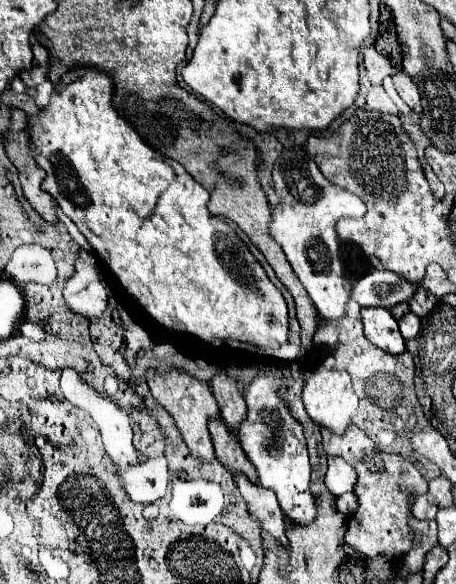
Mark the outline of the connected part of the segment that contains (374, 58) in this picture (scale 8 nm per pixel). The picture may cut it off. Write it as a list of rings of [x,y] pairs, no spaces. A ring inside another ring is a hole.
[[[373,46],[365,48],[363,56],[365,56],[365,58],[363,58],[363,64],[365,64],[365,70],[367,70],[369,82],[371,82],[373,86],[381,86],[383,76],[389,76],[389,74],[393,72],[393,66],[391,66],[389,58],[383,56],[383,54],[379,54]]]

